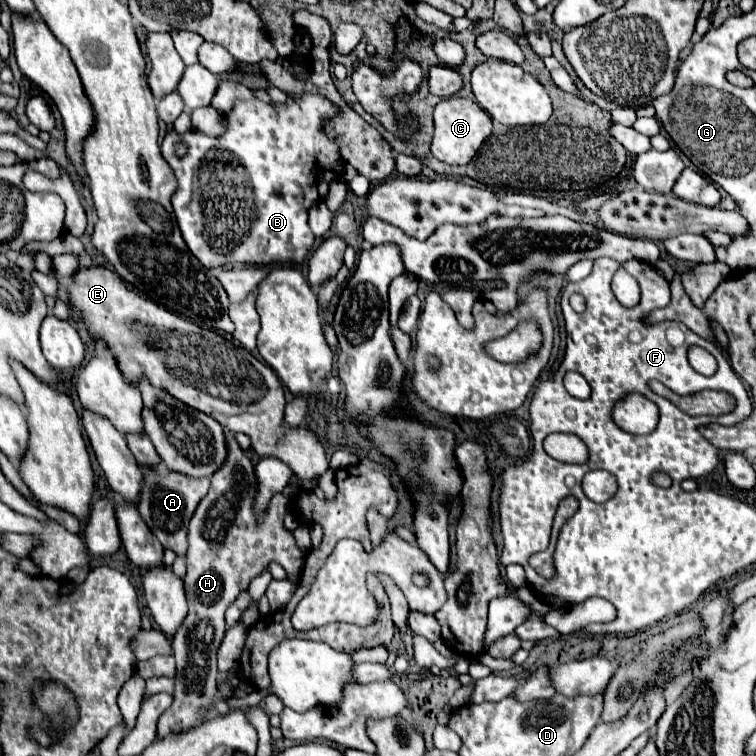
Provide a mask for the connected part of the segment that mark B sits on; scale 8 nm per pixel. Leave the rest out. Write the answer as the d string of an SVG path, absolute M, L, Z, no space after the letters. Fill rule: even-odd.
M304 92L304 94L288 94L286 104L266 104L266 102L258 100L258 98L252 98L252 100L236 100L232 112L228 112L228 114L222 116L222 124L224 124L224 134L222 136L206 136L204 132L198 132L198 130L188 130L184 134L178 134L176 130L166 132L164 142L162 142L162 156L172 166L174 174L178 178L178 190L172 196L174 214L176 214L178 226L182 230L182 236L184 236L190 252L204 266L216 268L216 266L234 264L234 262L240 262L240 264L256 264L256 266L284 266L284 264L302 264L306 260L306 256L310 254L310 250L314 246L314 240L316 240L314 234L312 234L312 230L310 230L310 226L308 226L308 210L314 204L322 202L328 196L330 182L336 180L336 178L340 178L344 174L344 160L342 160L340 148L326 134L328 122L332 122L332 118L338 116L338 114L340 114L340 108L332 100L324 98L322 94ZM178 140L188 146L186 158L176 158L176 154L174 154L174 144Z

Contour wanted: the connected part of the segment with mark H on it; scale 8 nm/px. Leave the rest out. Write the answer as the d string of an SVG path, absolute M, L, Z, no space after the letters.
M224 430L224 434L228 436L228 462L210 478L210 490L200 500L188 528L190 546L186 554L188 572L184 578L184 588L190 610L184 626L172 640L176 658L174 702L158 720L158 738L198 726L206 710L212 706L218 692L216 682L220 676L216 668L216 654L226 632L224 612L236 600L236 596L246 590L250 580L262 574L272 560L284 566L288 574L286 580L292 584L298 584L304 566L304 552L296 546L292 532L284 528L284 516L290 510L290 498L276 494L268 514L264 514L264 522L256 524L252 514L252 494L256 490L252 460L240 450L230 430Z

